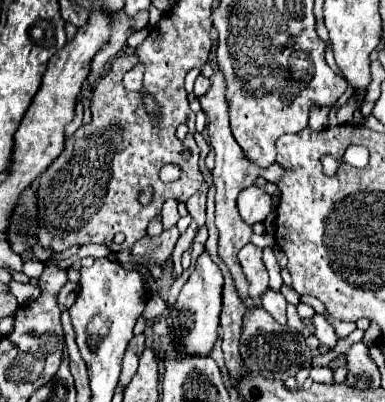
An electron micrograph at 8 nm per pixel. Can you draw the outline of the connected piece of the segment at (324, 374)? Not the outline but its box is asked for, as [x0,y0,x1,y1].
[309,366,333,384]

